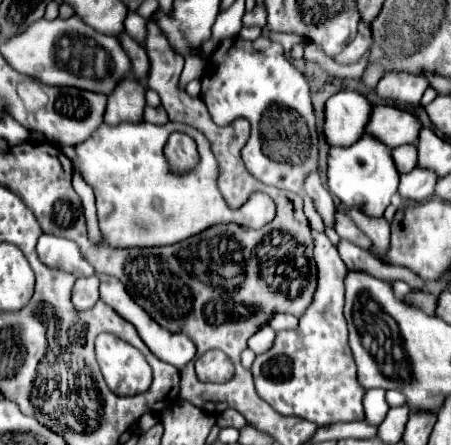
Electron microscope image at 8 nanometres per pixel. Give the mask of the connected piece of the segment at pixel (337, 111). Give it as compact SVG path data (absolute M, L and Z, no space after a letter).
M342 90L326 102L324 136L332 146L350 146L360 140L370 120L372 104L354 90Z

